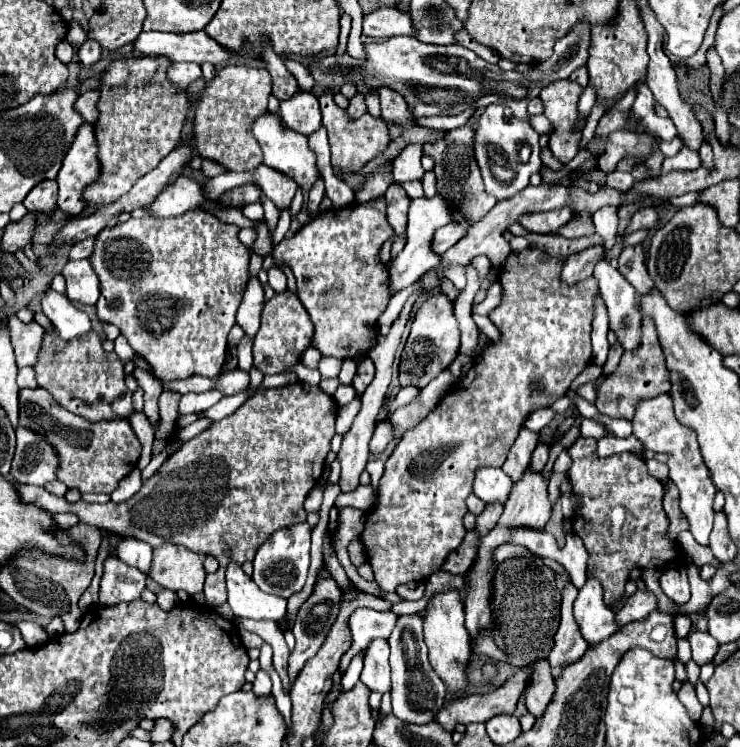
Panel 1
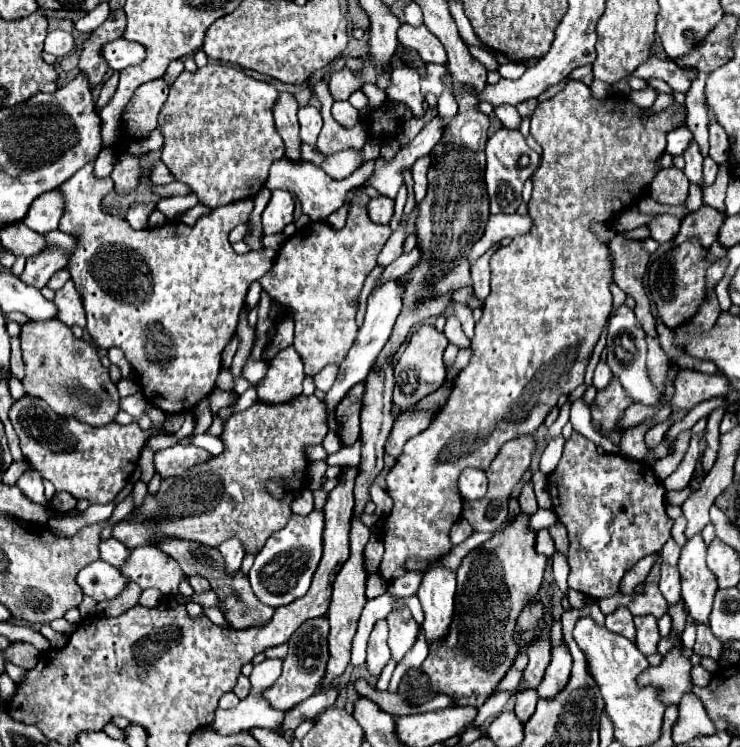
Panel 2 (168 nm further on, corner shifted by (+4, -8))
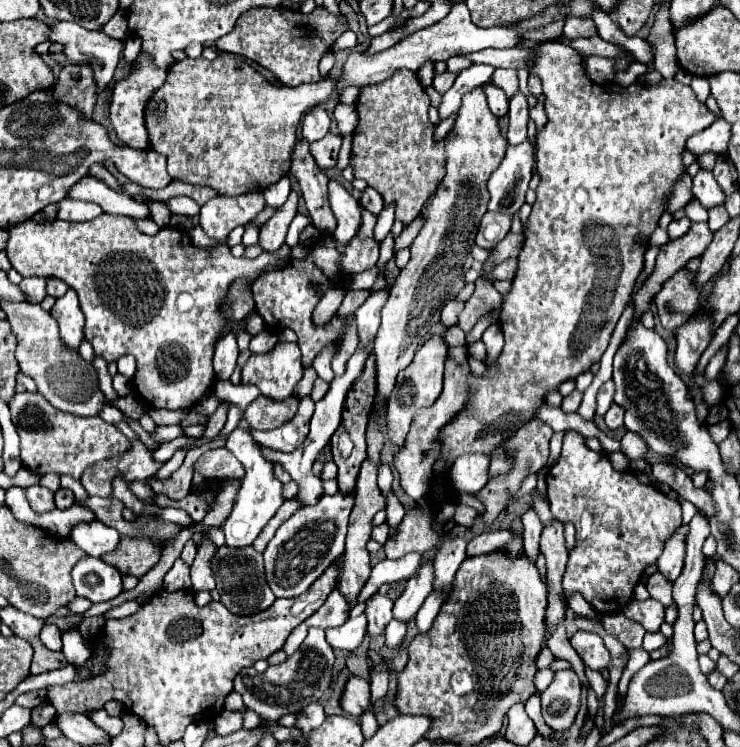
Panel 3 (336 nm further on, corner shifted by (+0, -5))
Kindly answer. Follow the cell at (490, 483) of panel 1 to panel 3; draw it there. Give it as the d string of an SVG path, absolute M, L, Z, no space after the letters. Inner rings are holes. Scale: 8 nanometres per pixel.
M463 454L455 460L449 474L451 474L451 480L453 480L457 490L477 494L487 484L489 456L485 456L485 454Z

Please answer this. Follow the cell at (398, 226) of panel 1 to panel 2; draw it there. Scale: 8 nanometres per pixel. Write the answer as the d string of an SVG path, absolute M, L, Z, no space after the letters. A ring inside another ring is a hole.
M375 197L367 203L367 213L375 223L389 223L393 217L393 201L385 197Z

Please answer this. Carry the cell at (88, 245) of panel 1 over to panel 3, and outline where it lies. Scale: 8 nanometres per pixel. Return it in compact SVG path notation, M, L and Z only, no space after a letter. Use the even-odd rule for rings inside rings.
M49 278L49 282L47 282L47 294L59 298L59 296L63 296L67 290L69 290L69 286L67 286L63 280L59 280L59 278Z

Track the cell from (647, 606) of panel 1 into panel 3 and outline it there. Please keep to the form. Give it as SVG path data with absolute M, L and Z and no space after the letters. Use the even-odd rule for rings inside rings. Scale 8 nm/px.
M655 572L655 574L651 574L649 578L647 578L647 590L649 590L649 594L651 594L651 598L653 600L657 600L657 602L661 602L663 606L669 606L673 600L671 600L671 584L659 574L659 572Z

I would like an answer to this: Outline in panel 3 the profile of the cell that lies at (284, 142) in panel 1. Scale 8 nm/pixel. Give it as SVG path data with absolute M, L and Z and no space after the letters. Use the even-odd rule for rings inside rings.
M329 180L327 200L339 224L339 230L333 232L333 238L337 242L337 248L345 248L345 244L357 234L357 228L361 224L359 202L337 180Z

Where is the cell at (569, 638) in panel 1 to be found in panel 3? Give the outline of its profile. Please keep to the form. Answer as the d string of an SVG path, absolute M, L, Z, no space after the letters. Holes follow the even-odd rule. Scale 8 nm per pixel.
M569 670L555 672L553 682L541 694L543 718L553 730L567 730L573 724L573 718L581 702L581 682L577 674Z

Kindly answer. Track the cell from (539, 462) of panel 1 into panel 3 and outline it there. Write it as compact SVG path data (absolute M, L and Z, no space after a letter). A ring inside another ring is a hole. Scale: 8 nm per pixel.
M529 508L521 516L521 524L523 524L523 550L531 560L535 560L539 554L539 536L541 536L543 524L533 508Z

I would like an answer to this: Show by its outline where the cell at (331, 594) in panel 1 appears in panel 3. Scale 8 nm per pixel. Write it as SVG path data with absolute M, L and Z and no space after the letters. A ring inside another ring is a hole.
M309 628L309 632L307 632L303 644L299 646L299 650L293 656L289 656L285 662L281 662L277 666L269 666L263 674L257 674L255 668L243 668L237 674L237 678L235 678L235 692L239 692L243 696L245 706L251 708L253 712L257 712L261 718L279 720L285 714L297 714L297 712L301 712L307 704L317 702L323 696L323 692L331 684L333 662L335 662L335 654L333 654L333 648L325 640L325 632L321 628Z

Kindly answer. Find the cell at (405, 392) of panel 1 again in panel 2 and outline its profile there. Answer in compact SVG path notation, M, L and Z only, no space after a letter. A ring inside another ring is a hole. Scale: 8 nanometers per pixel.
M361 438L349 447L341 447L337 453L329 455L325 459L327 465L357 465L359 463L359 451L361 451Z

